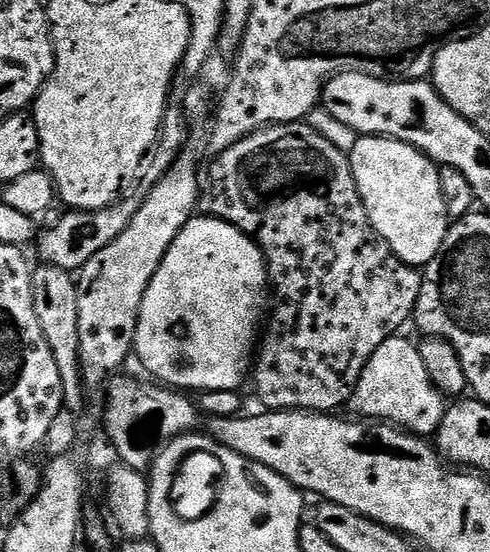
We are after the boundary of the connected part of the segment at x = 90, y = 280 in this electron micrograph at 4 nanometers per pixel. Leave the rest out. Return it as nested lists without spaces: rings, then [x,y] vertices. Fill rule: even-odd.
[[[187,155],[179,156],[172,168],[168,169],[164,176],[152,187],[152,191],[144,199],[140,211],[132,218],[132,223],[117,239],[112,239],[104,251],[96,251],[88,263],[77,274],[78,302],[80,303],[80,368],[82,379],[87,386],[101,386],[111,375],[117,374],[118,369],[126,361],[126,356],[134,353],[134,340],[136,339],[136,327],[140,307],[144,303],[144,295],[148,291],[148,283],[152,283],[152,275],[160,267],[168,247],[180,235],[182,228],[190,222],[198,209],[200,196],[200,177],[198,181],[198,169],[194,161]]]

